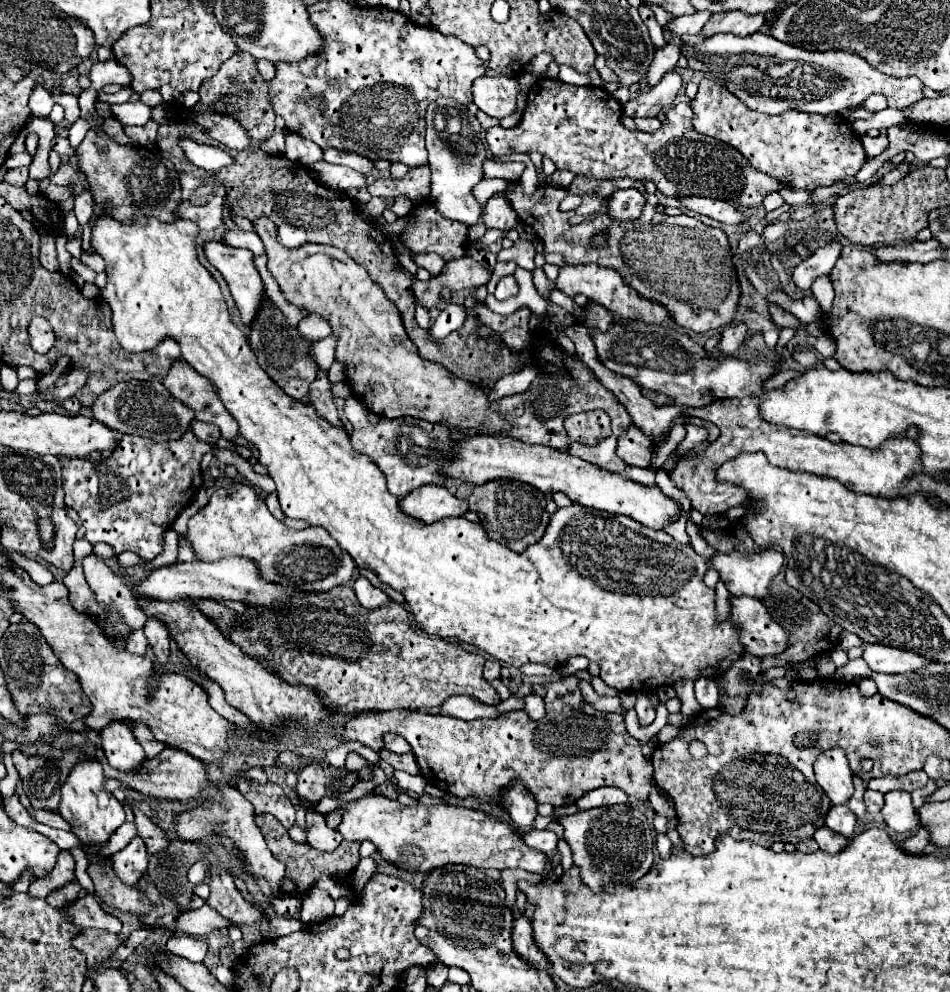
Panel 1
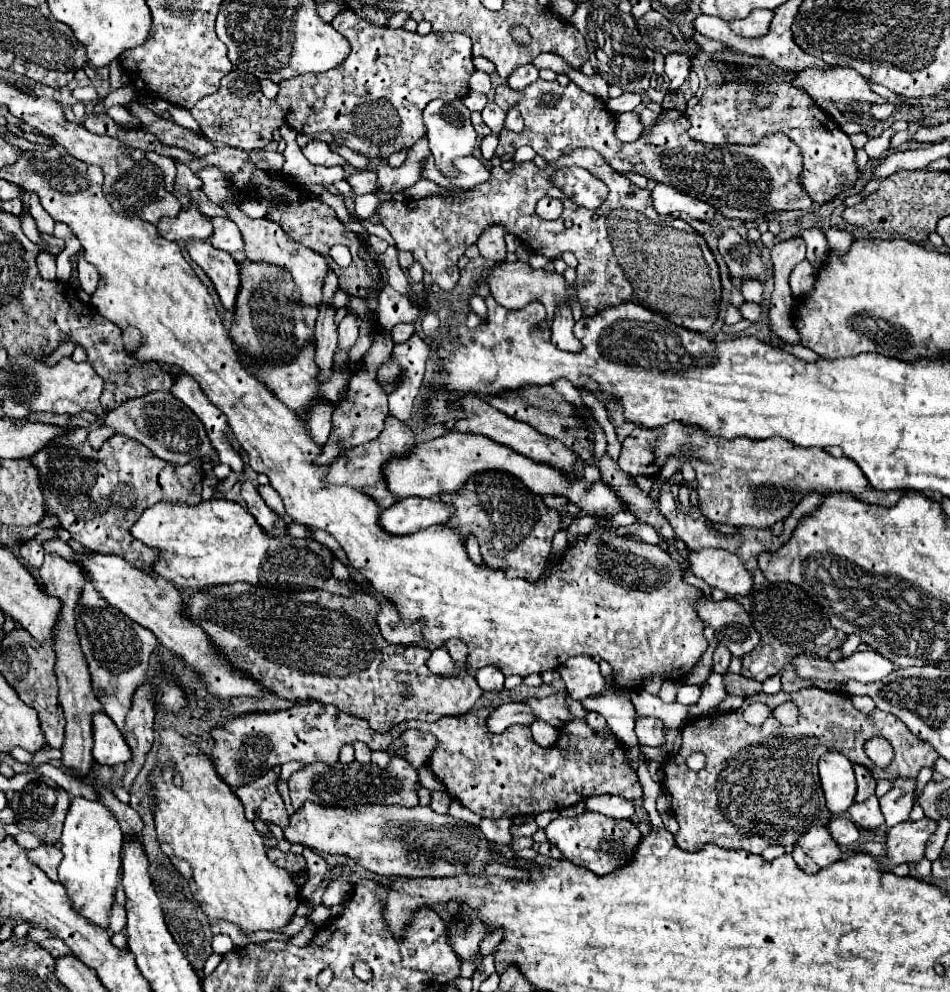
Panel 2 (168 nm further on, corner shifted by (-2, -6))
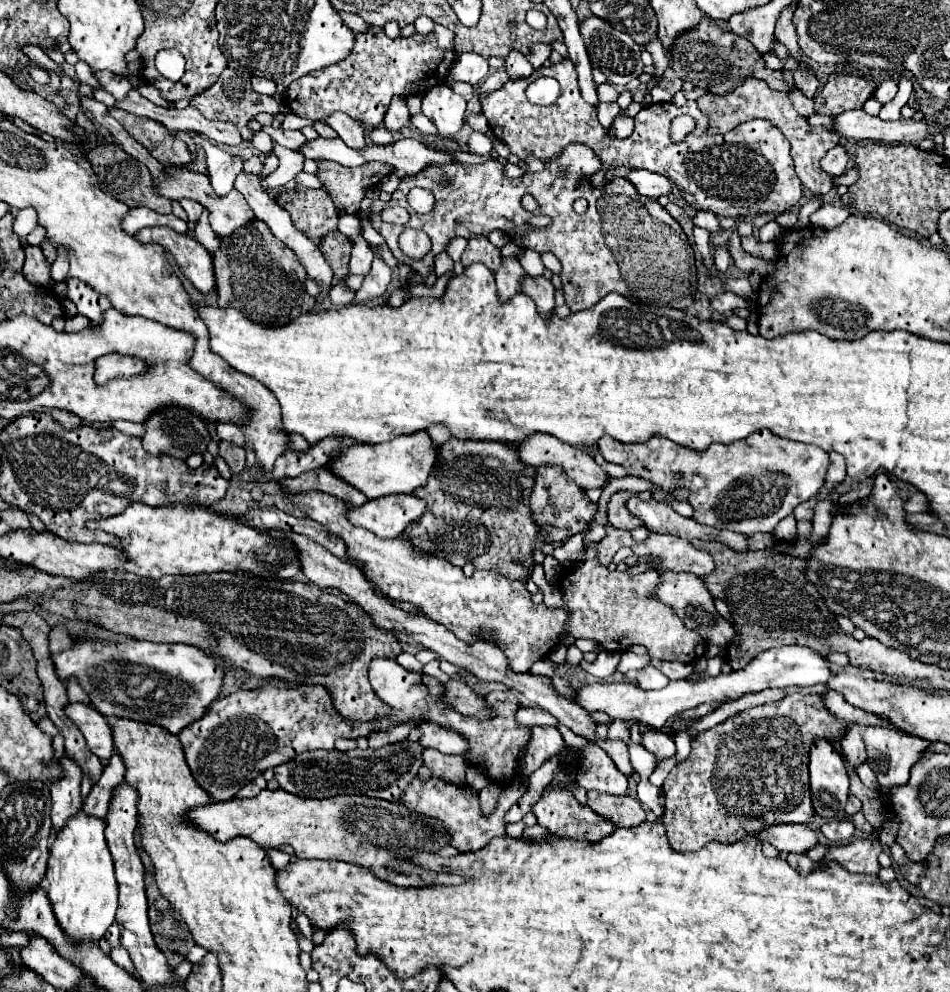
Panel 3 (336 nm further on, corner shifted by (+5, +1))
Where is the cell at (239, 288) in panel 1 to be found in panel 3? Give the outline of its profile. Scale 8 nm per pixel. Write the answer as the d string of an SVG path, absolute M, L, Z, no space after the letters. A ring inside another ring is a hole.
M156 227L156 229L138 231L136 239L142 243L150 243L150 241L160 243L162 247L166 247L166 251L170 251L176 257L184 275L202 293L214 291L214 257L202 243L192 239L188 233L178 235L168 227Z

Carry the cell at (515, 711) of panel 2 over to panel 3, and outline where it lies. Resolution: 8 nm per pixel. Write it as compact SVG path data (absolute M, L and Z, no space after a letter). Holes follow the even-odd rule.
M518 707L516 719L518 719L518 723L522 723L526 727L532 727L532 725L552 725L552 727L556 727L558 725L558 721L542 707Z

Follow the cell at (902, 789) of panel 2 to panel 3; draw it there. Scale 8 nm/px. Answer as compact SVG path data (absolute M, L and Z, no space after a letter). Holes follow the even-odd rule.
M866 727L864 729L864 743L866 743L866 751L868 751L868 761L866 763L872 767L872 771L878 777L880 797L884 801L890 799L890 791L894 791L894 787L902 787L902 785L908 783L910 767L918 761L920 753L924 749L928 749L928 745L930 745L930 741L910 737L910 735L902 735L894 729L884 729L884 727Z

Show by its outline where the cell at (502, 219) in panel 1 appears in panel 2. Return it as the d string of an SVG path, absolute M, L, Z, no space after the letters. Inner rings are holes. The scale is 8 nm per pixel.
M491 226L485 234L481 234L481 238L477 240L477 248L481 252L483 258L493 260L493 262L505 262L505 234L507 230L503 226Z

